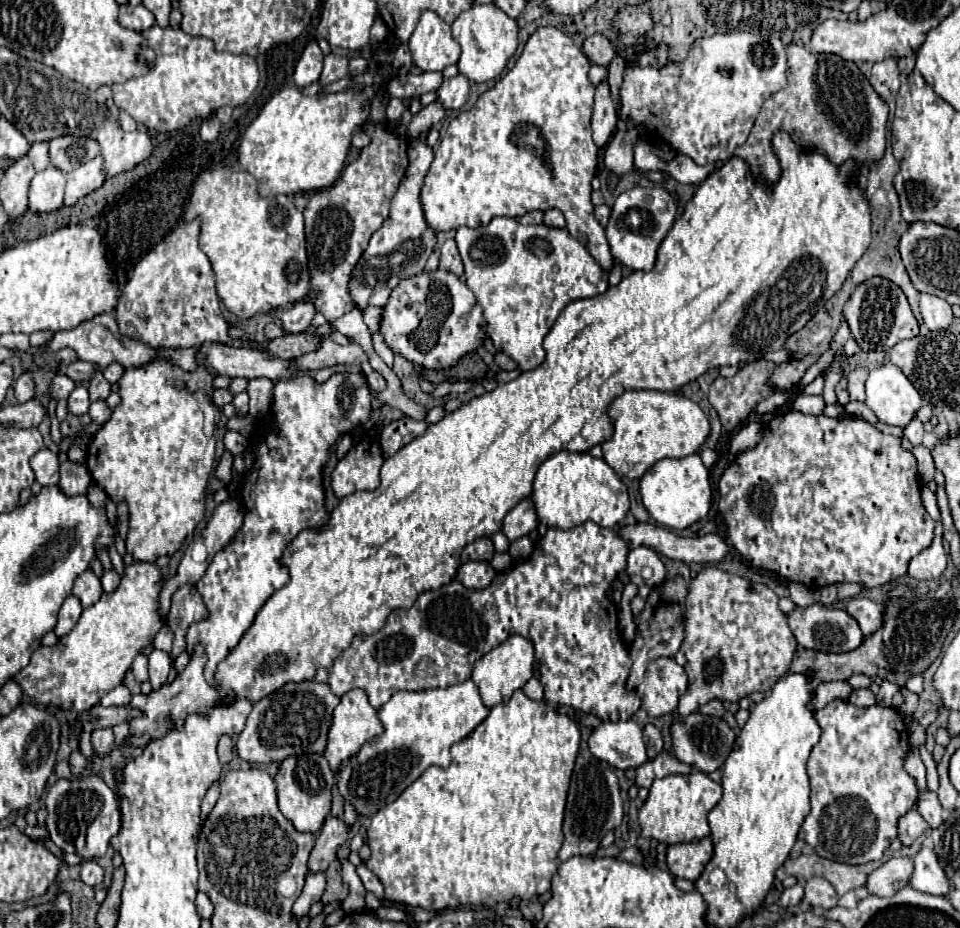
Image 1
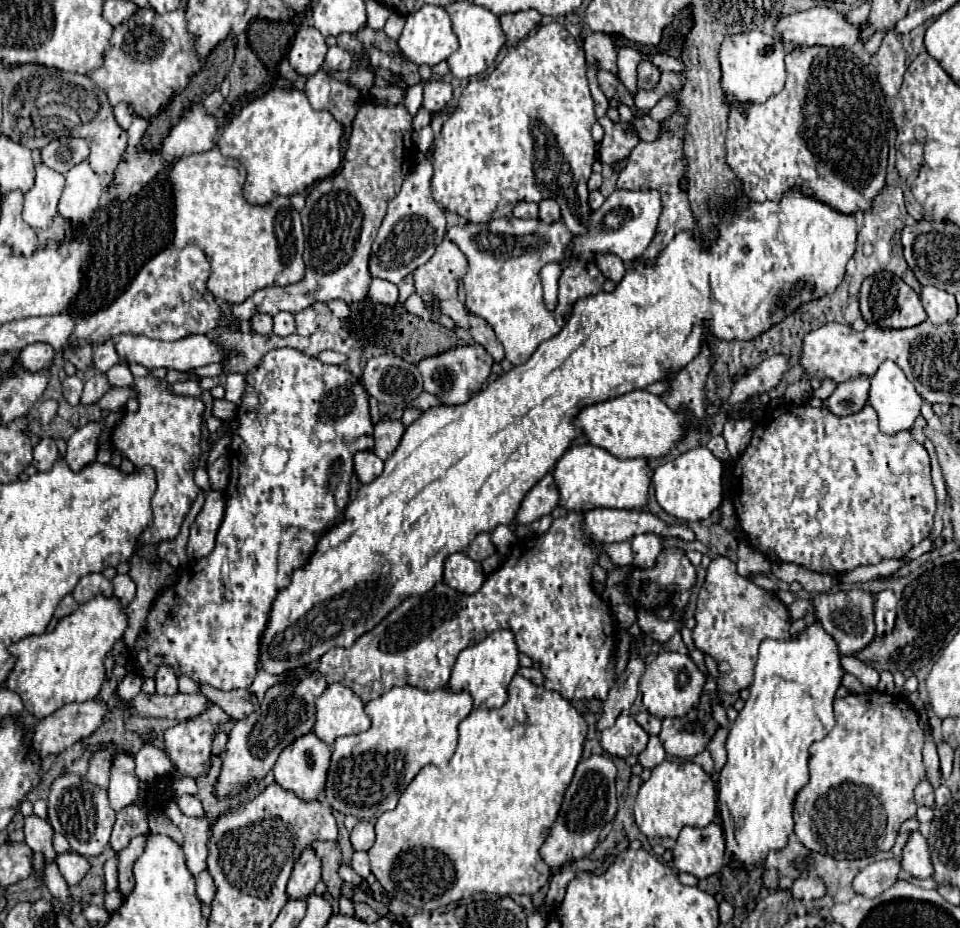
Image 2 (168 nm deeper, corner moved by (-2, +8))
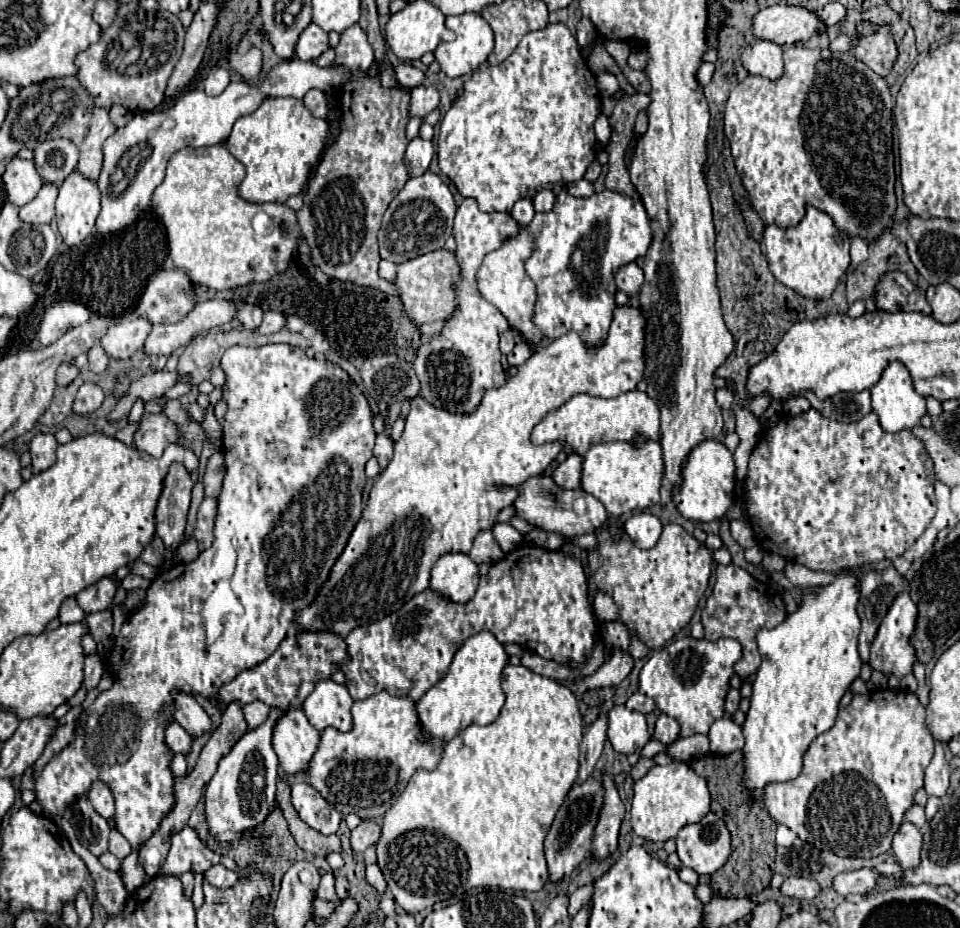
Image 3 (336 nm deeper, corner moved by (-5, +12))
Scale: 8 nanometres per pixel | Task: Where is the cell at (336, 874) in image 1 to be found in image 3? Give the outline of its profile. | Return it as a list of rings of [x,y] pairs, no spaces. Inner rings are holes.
[[[278,779],[278,801],[280,801],[280,807],[282,807],[284,817],[288,821],[288,827],[290,827],[290,833],[294,835],[298,847],[302,847],[304,851],[318,855],[318,857],[328,857],[330,853],[340,851],[338,835],[322,835],[322,833],[310,829],[296,815],[296,811],[290,805],[290,785],[284,779]]]

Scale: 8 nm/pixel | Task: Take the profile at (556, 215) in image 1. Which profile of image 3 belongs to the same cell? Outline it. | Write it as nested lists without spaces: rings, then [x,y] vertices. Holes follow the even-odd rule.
[[[540,191],[534,195],[532,203],[534,203],[534,209],[538,213],[550,213],[552,207],[554,207],[554,201],[556,201],[556,195],[552,191]]]

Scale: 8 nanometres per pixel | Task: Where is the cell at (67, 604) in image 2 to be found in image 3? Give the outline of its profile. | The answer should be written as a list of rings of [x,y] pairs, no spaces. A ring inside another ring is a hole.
[[[68,597],[62,601],[60,605],[60,613],[58,619],[60,623],[74,623],[74,621],[82,621],[86,617],[86,613],[80,609],[80,605],[76,603],[74,597]]]

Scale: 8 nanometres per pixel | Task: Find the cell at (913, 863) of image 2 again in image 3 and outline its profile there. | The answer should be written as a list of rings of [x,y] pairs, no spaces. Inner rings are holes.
[[[904,821],[894,835],[892,851],[902,869],[916,869],[920,865],[922,851],[922,833],[908,821]]]

